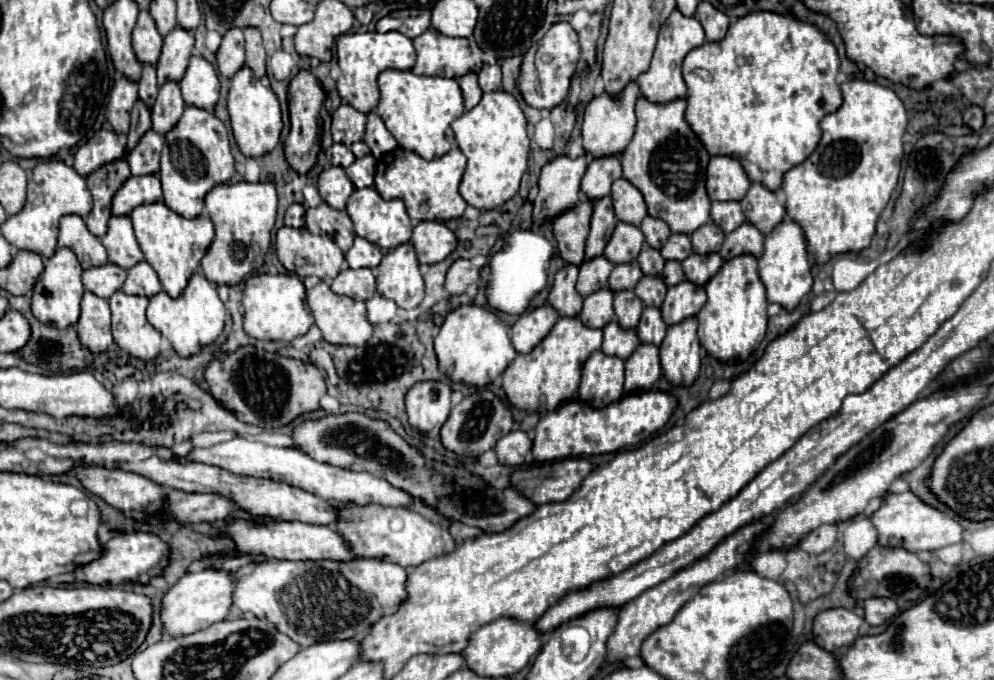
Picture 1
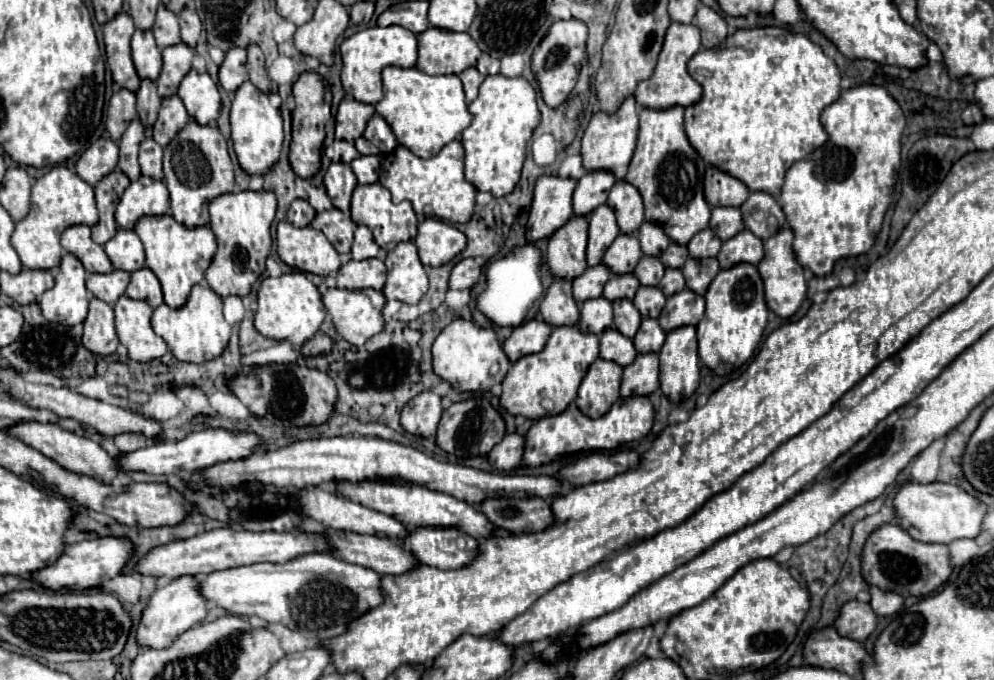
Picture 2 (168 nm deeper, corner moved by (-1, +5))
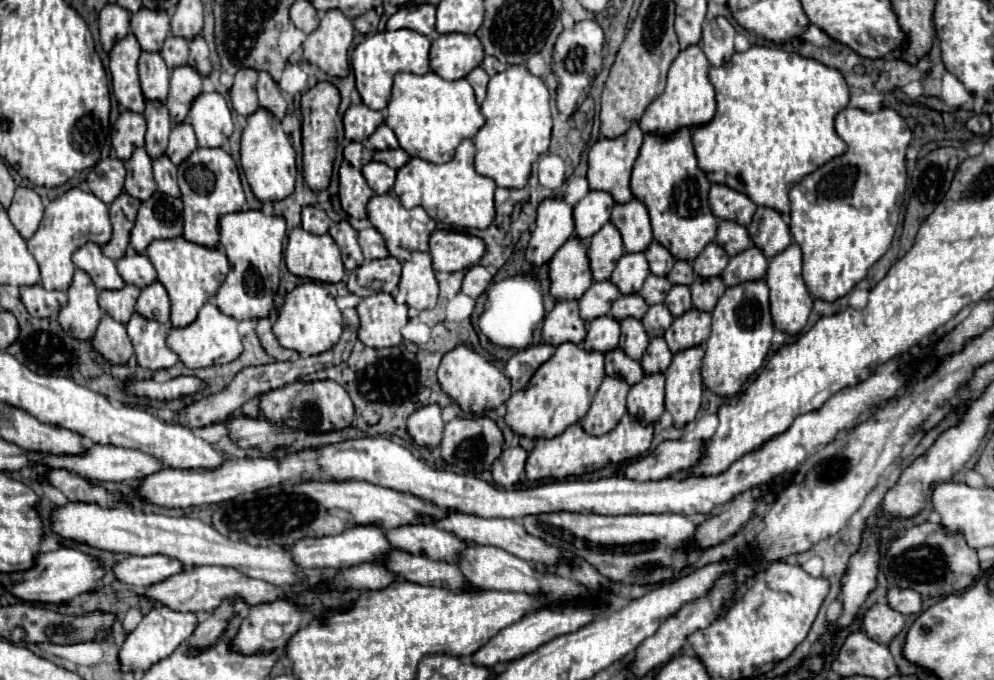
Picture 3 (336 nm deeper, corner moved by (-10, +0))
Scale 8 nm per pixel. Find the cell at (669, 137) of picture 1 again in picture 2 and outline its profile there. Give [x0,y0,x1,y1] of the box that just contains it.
[627,107,711,243]

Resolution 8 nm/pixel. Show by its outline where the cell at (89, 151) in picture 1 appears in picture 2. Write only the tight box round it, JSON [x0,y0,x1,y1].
[77,137,119,187]

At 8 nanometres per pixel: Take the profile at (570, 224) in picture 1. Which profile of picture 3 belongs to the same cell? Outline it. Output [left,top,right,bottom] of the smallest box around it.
[550,236,592,300]

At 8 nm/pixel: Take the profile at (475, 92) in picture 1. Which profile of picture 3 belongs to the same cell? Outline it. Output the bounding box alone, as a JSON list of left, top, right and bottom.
[466,68,490,104]

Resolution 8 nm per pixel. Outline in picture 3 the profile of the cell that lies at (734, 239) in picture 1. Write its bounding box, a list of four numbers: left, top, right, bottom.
[722,246,768,286]

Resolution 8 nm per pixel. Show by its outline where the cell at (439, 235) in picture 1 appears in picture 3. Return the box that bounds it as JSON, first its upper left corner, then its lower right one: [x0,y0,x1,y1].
[430,230,486,272]

